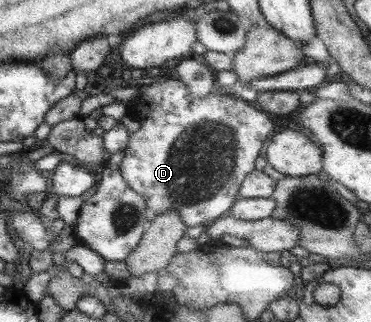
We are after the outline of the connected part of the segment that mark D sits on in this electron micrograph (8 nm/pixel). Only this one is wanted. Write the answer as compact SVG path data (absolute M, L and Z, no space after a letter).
M173 78L147 86L136 83L133 87L136 99L126 104L125 112L135 116L140 128L130 134L118 165L129 189L145 198L149 218L173 209L187 228L221 216L235 201L239 184L253 170L255 158L263 153L265 138L273 132L271 120L259 108L255 110L247 101L235 100L235 96L217 96L216 91L195 98L179 80Z

